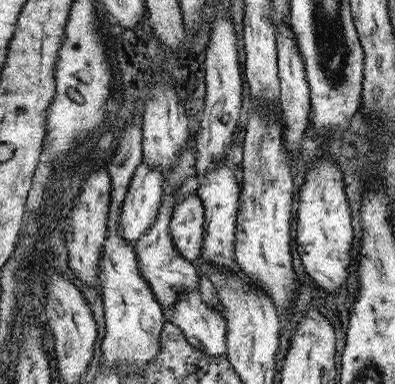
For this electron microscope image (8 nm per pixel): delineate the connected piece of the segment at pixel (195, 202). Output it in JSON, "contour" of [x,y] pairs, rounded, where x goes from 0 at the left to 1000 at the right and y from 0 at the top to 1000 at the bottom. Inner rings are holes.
{"contour":[[[478,508],[441,539],[428,604],[448,659],[496,685],[509,669],[519,612],[519,536],[509,516]]]}

